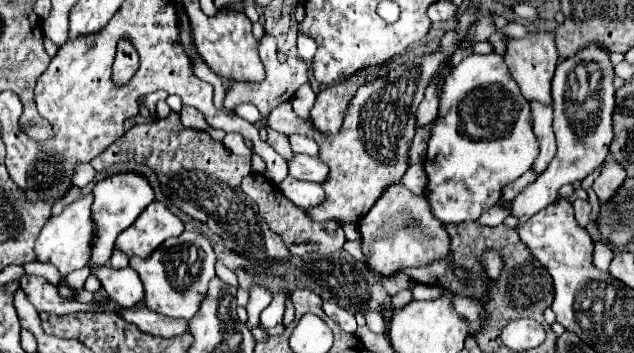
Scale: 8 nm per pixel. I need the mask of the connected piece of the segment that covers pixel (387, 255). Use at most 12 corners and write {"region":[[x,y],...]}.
{"region":[[390,184],[358,224],[368,268],[446,260],[424,196]]}

